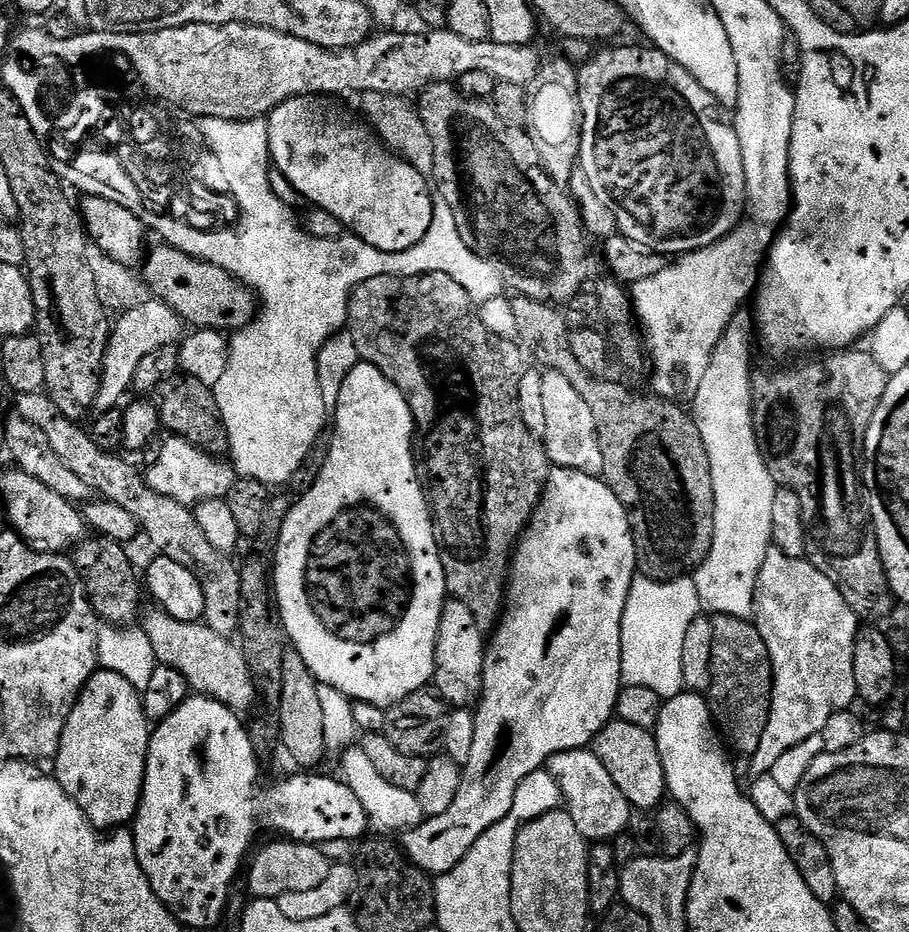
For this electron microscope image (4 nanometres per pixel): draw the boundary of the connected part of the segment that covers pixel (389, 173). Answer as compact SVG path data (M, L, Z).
M305 94L291 96L269 112L266 119L271 163L310 203L316 204L312 206L334 214L349 233L383 252L410 250L430 230L434 195L428 189L429 181L413 164L385 148L363 119L355 120L340 104L323 94Z

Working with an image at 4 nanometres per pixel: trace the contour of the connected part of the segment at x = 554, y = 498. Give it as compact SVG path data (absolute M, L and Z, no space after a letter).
M553 467L548 473L548 484L540 498L540 505L521 534L519 544L516 545L506 589L506 607L498 627L491 633L490 643L484 653L484 695L480 697L479 705L474 712L476 722L474 747L470 752L470 762L463 765L462 768L464 781L458 790L458 798L454 798L454 806L450 806L450 810L446 810L446 814L429 816L417 828L410 829L402 836L402 847L405 854L423 872L439 878L444 873L454 870L454 866L458 866L458 862L462 862L462 858L466 858L466 854L470 854L474 842L478 842L478 838L482 838L482 834L486 834L486 830L490 830L490 826L502 822L502 818L506 818L506 814L510 814L510 810L514 806L516 791L523 780L530 778L530 774L541 771L548 761L558 754L579 748L588 748L598 733L608 725L608 721L613 719L615 712L612 711L615 708L617 711L618 705L621 703L622 618L626 610L628 595L632 589L632 582L637 579L637 576L635 542L628 521L628 512L622 506L622 502L618 502L614 490L610 490L610 486L605 484L601 477L582 474L578 470L569 468Z

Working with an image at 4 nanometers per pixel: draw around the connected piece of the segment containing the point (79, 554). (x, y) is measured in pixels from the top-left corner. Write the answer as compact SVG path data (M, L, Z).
M96 534L91 538L81 540L71 553L70 559L72 565L80 572L93 610L105 625L135 625L141 615L140 588L142 592L142 580L141 577L140 580L136 577L136 568L132 565L131 558L128 557L129 549L109 536Z

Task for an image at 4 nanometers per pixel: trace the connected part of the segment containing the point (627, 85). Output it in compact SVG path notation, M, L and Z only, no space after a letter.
M655 46L648 48L612 48L609 52L593 55L579 69L580 77L580 111L582 113L582 135L580 138L579 167L583 175L588 177L590 186L596 191L595 199L600 200L612 211L616 219L619 235L630 238L634 242L642 242L642 246L650 246L650 250L660 253L665 258L679 258L690 252L698 252L717 244L726 234L730 234L746 216L748 187L746 186L746 170L742 146L738 142L738 134L731 123L724 121L725 113L720 103L691 76L682 66L678 66L665 52Z

